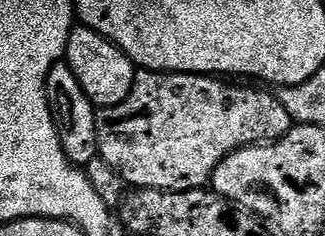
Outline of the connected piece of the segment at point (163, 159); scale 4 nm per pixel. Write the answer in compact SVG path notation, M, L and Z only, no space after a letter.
M138 69L131 96L123 104L97 110L95 132L100 161L105 161L123 181L130 182L130 187L139 190L163 190L170 194L200 190L210 185L215 168L231 152L278 142L295 125L276 93L253 84L232 86L229 82L232 81L207 74L163 74L159 70Z

